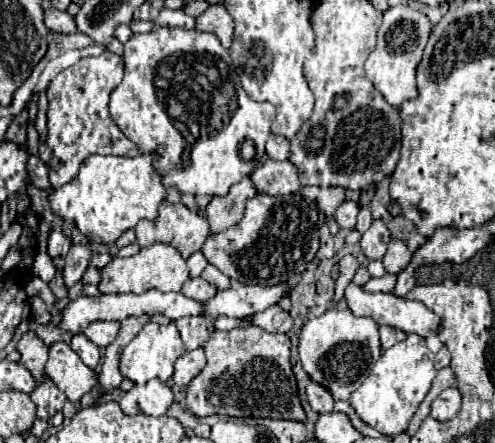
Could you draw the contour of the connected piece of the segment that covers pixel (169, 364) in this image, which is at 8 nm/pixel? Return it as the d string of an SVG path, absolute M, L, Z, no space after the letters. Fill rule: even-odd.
M148 322L134 340L128 342L128 346L122 350L120 356L120 372L124 378L130 378L134 384L146 384L150 378L160 378L162 382L168 382L174 376L174 362L186 354L184 342L180 338L180 332L174 322L160 326Z

